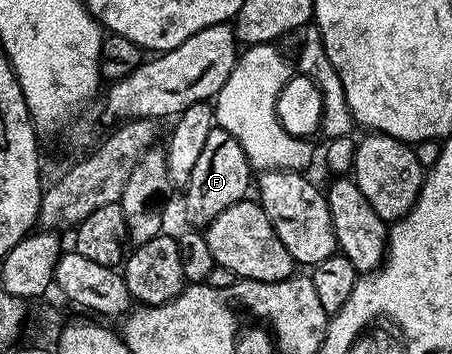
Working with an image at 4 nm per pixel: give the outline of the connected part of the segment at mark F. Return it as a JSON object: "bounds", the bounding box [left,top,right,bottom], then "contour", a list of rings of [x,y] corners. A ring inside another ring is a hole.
{"bounds":[183,126,254,226],"contour":[[[215,126],[207,135],[206,146],[194,165],[193,174],[187,187],[183,189],[184,212],[188,215],[189,225],[206,226],[226,210],[226,206],[234,206],[234,202],[245,199],[249,195],[248,183],[254,180],[254,169],[248,165],[242,146],[238,146],[238,138],[219,126]]]}

